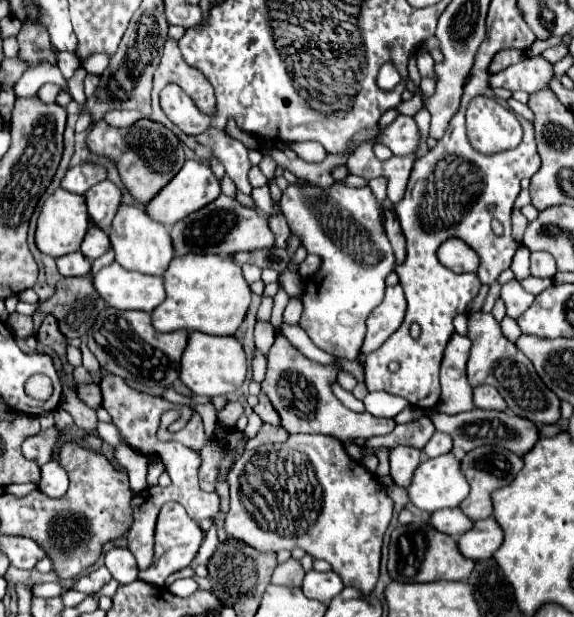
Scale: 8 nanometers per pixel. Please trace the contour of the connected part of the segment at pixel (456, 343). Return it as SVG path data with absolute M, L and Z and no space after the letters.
M454 333L450 343L446 345L442 367L440 367L440 385L442 397L436 409L440 413L462 413L474 409L472 405L472 389L466 379L466 361L470 353L470 339Z

